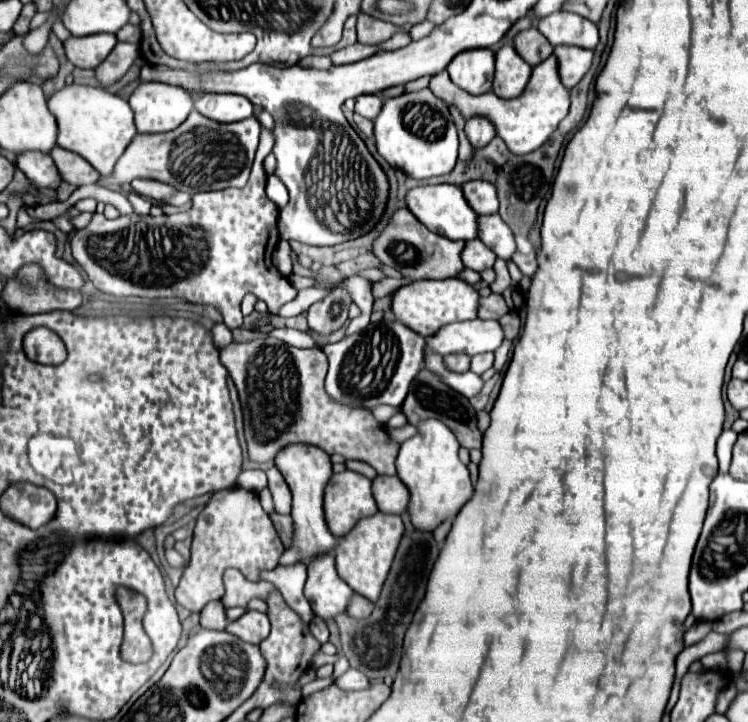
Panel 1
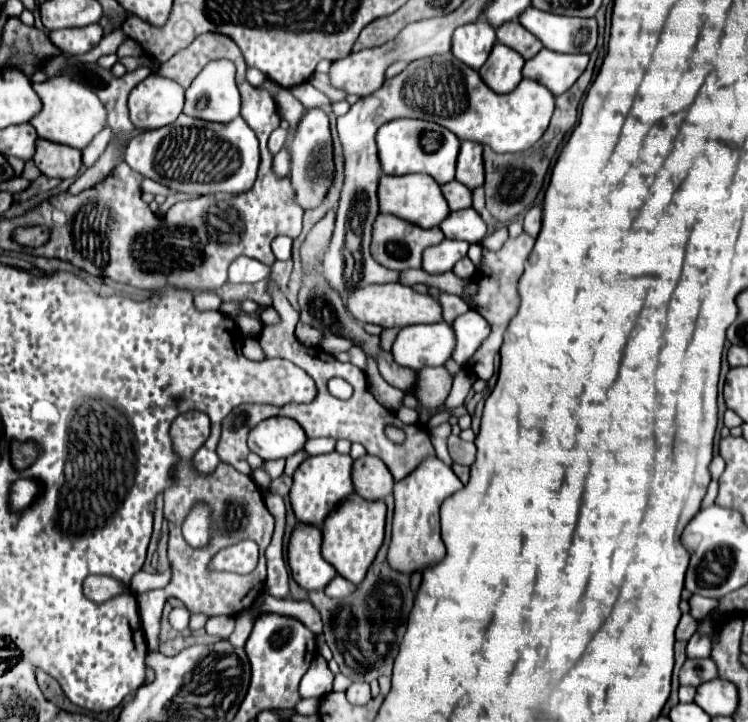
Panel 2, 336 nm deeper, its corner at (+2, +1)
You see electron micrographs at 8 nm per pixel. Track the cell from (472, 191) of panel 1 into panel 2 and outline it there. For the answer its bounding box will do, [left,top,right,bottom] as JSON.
[440,181,472,211]

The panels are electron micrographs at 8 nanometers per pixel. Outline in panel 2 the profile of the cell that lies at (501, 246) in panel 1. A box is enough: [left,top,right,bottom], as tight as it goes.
[438,207,486,243]

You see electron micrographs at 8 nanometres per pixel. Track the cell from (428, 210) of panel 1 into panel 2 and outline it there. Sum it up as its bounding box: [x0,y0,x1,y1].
[378,173,450,229]

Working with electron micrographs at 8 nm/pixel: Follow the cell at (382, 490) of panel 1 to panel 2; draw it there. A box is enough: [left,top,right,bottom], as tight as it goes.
[352,455,394,501]

